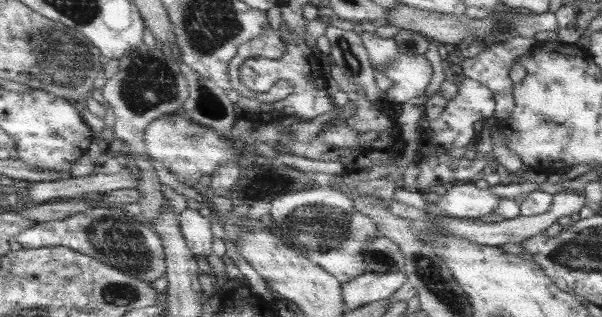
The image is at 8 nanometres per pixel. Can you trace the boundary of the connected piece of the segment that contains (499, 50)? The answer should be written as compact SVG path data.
M509 37L509 41L501 43L501 45L493 45L493 47L485 47L477 57L473 59L467 59L463 63L463 75L465 79L471 79L471 81L479 81L479 85L487 87L491 91L491 95L495 95L495 113L493 117L495 119L507 119L515 107L513 103L513 85L511 85L511 69L517 61L519 55L523 53L529 53L533 49L533 45L537 43L537 37L531 37L531 39L525 39L525 37Z

